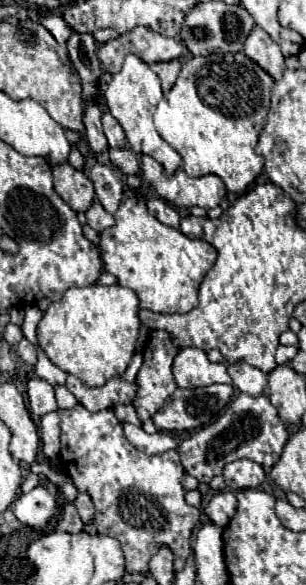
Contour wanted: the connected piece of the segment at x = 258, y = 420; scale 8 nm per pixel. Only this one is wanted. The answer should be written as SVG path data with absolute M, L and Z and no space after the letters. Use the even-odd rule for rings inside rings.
M239 393L215 423L195 431L189 439L185 439L179 445L177 451L179 451L185 473L193 475L201 483L209 483L215 475L221 475L227 463L243 457L263 465L263 469L269 473L271 467L279 461L283 447L287 443L287 437L289 437L287 427L279 419L267 395L251 397L251 395Z

